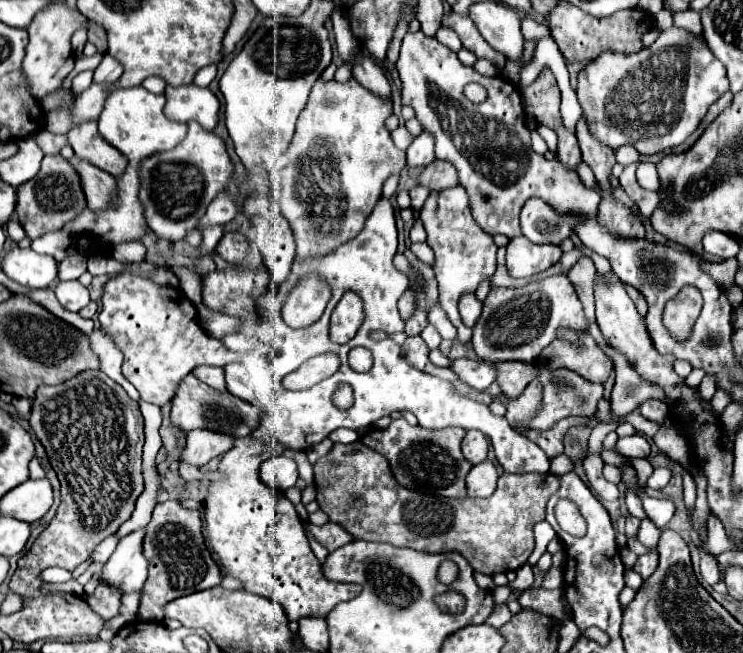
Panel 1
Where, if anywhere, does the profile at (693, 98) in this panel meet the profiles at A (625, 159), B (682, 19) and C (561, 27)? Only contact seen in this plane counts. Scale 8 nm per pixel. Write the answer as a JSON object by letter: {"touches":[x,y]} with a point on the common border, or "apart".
{"A":{"touches":[629,145]},"B":{"touches":[687,30]},"C":{"touches":[612,49]}}

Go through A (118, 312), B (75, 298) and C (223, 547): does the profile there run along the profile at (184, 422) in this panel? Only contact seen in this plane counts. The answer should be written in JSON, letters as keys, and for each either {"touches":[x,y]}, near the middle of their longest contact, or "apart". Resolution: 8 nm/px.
{"A":{"touches":[178,384]},"B":"apart","C":{"touches":[243,436]}}

